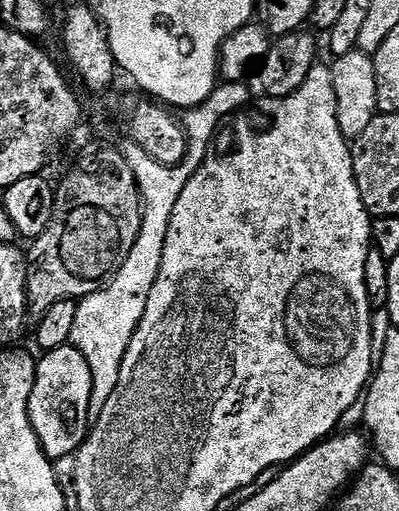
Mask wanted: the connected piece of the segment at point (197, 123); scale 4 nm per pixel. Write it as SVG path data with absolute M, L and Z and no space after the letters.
M224 82L217 85L215 92L202 105L183 111L182 125L188 133L188 154L180 165L158 164L139 148L133 149L133 154L127 155L126 165L128 164L132 169L131 173L138 180L140 194L144 197L144 219L140 235L138 240L134 240L134 248L130 248L130 256L126 256L116 279L103 290L79 299L74 316L71 345L78 347L92 365L92 395L88 412L93 419L102 416L102 408L106 400L110 400L110 396L114 396L114 388L118 388L118 380L122 376L122 360L126 360L126 352L130 348L130 342L134 340L134 332L146 312L146 300L150 300L154 280L158 280L160 275L174 204L180 193L184 191L186 183L209 157L208 145L216 134L216 125L227 114L232 114L239 106L247 104L246 87L244 82Z

